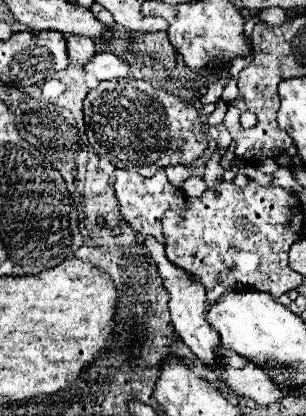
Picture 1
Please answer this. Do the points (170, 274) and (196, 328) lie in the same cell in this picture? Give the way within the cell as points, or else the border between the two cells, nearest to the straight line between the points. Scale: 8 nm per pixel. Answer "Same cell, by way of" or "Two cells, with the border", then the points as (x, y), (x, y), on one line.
Same cell, by way of (191, 326)

